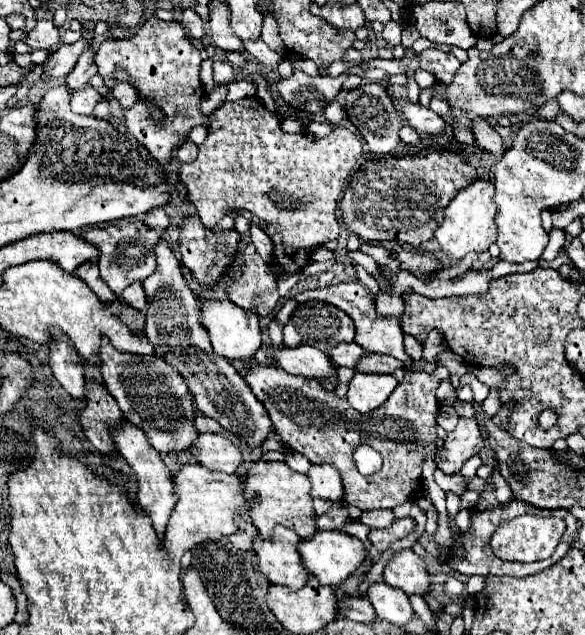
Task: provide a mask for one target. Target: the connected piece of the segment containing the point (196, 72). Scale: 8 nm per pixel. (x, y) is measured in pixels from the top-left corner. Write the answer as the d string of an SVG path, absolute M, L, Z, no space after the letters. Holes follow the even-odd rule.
M150 17L136 35L128 39L102 41L94 61L98 75L104 79L104 85L110 91L114 91L114 87L120 83L114 73L118 69L128 71L130 85L138 91L136 103L130 109L124 109L128 133L134 135L162 167L170 167L174 149L188 139L188 133L194 127L210 127L210 117L202 115L200 111L200 101L204 97L204 87L200 83L200 51L194 47L180 23L166 23ZM150 107L164 113L162 121L154 121Z

